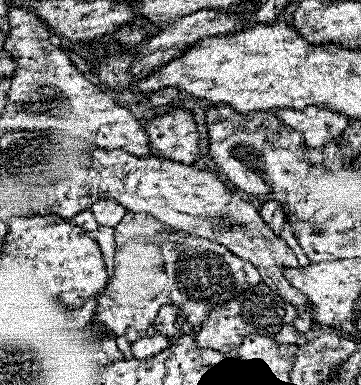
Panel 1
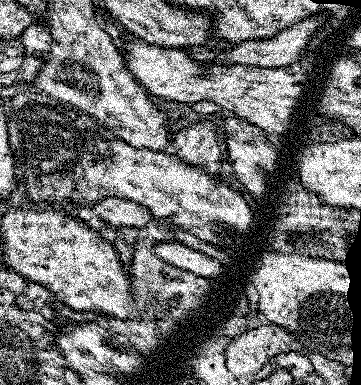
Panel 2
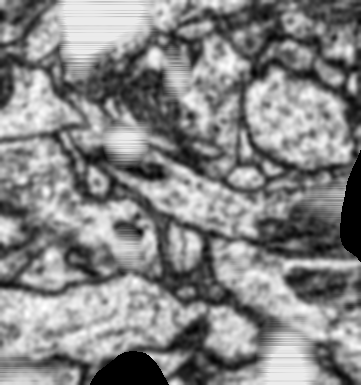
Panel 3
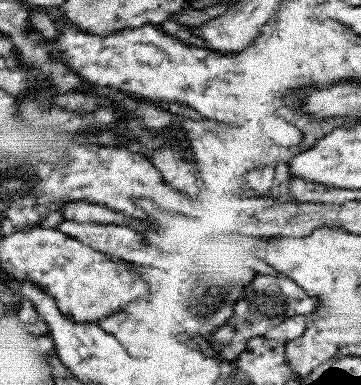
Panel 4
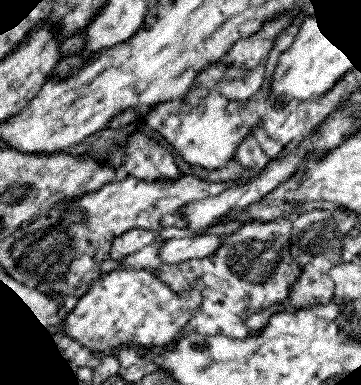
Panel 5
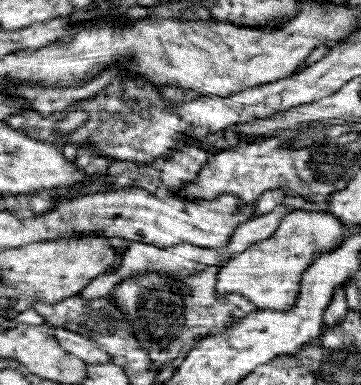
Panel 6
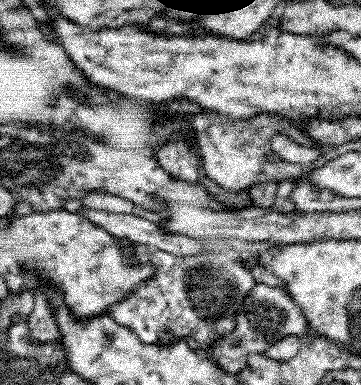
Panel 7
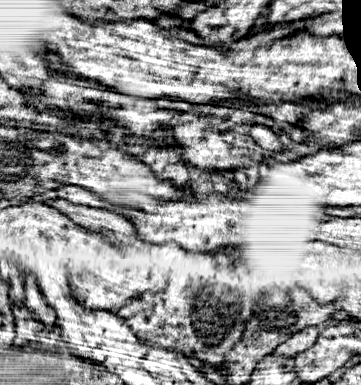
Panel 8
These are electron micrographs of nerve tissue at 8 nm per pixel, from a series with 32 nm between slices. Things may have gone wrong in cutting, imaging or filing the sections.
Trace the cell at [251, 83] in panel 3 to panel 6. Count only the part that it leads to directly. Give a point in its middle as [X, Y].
[268, 272]

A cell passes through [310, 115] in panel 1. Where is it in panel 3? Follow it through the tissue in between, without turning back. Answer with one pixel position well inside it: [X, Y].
[49, 271]

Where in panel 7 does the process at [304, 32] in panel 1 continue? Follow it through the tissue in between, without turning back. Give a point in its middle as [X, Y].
[320, 17]

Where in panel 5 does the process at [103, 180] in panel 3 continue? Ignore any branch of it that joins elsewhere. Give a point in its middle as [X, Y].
[248, 151]

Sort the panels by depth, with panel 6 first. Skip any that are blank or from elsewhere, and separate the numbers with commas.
6, 8, 4, 7, 5, 2, 3, 1

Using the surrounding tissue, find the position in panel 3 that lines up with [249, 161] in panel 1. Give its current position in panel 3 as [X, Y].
[123, 225]

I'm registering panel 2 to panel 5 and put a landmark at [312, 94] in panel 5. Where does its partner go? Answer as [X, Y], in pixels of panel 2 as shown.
[311, 193]

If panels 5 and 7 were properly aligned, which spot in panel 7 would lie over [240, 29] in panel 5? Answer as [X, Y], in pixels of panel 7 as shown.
[322, 111]

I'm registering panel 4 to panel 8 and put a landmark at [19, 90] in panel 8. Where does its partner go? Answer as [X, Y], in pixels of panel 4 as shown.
[22, 105]

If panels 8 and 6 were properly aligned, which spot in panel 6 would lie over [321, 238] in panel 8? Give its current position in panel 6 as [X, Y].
[27, 241]

